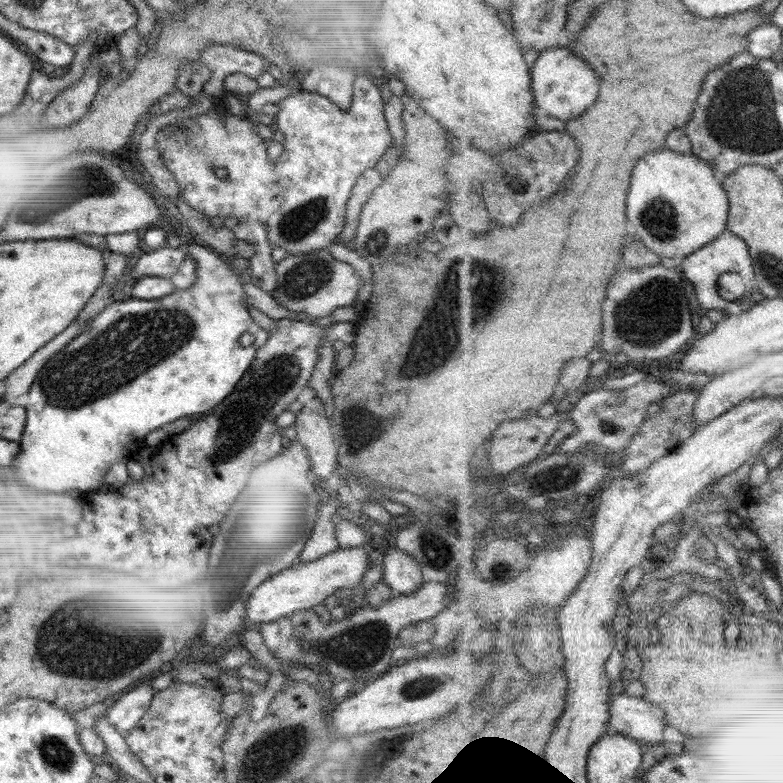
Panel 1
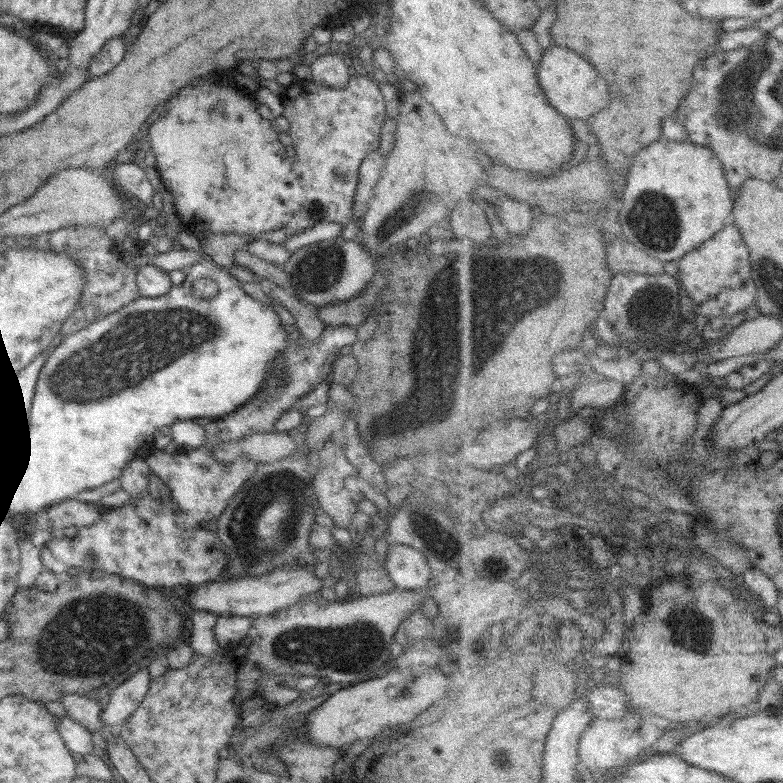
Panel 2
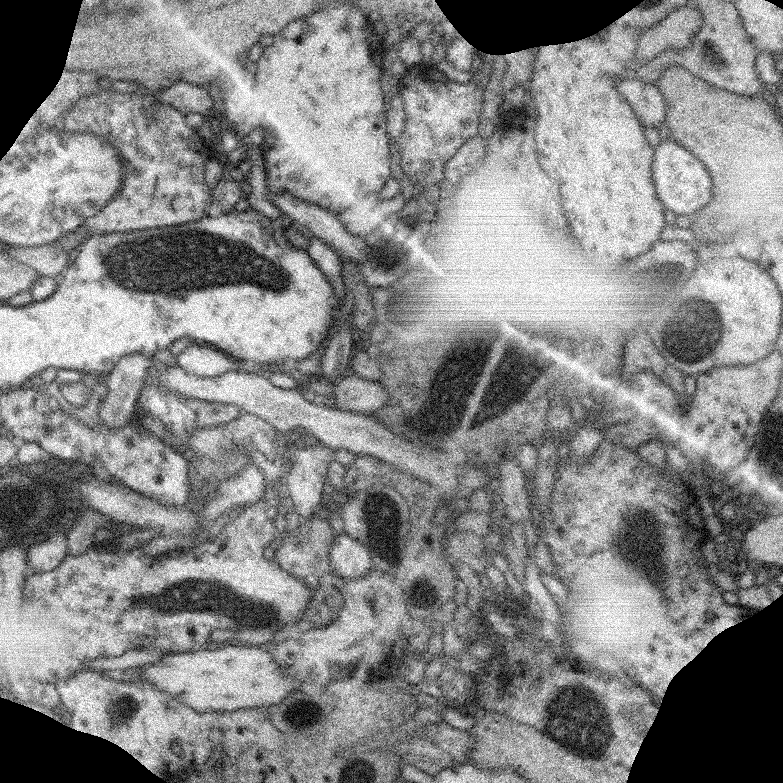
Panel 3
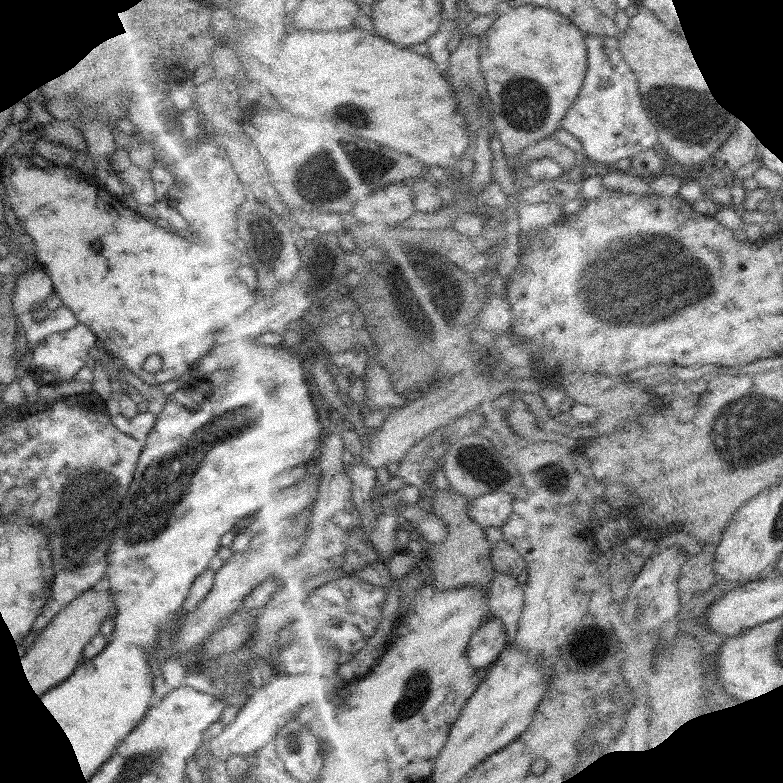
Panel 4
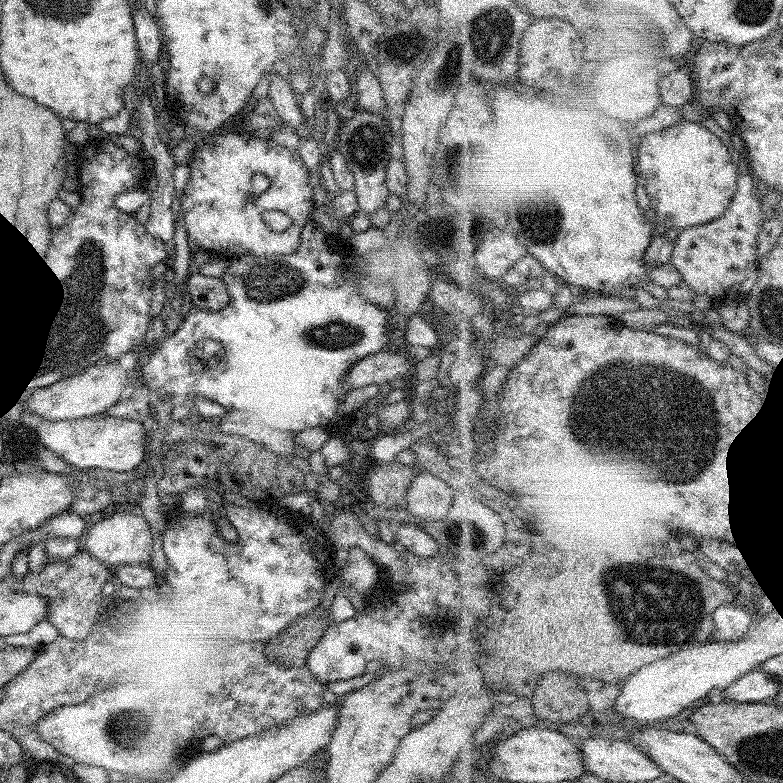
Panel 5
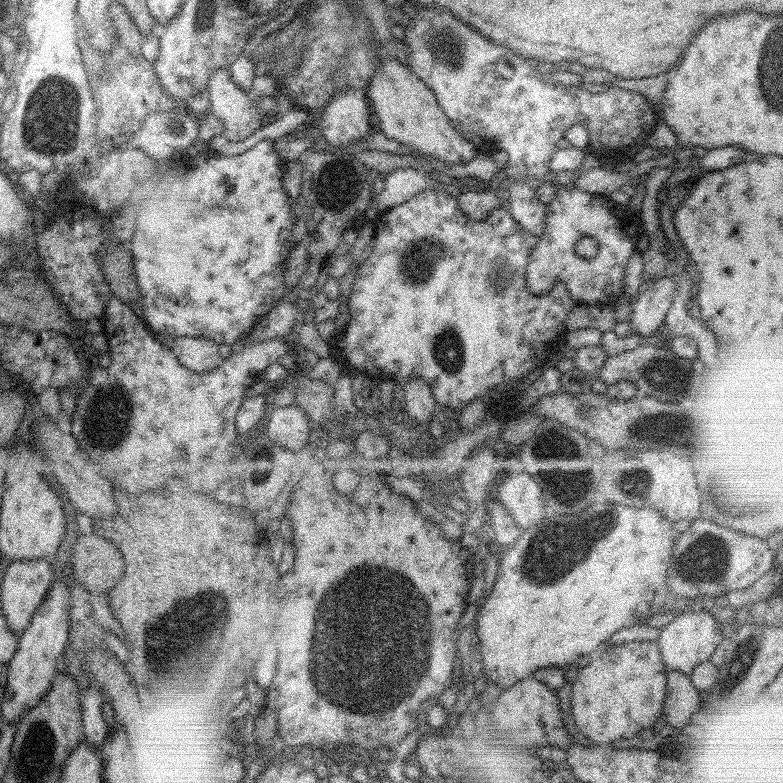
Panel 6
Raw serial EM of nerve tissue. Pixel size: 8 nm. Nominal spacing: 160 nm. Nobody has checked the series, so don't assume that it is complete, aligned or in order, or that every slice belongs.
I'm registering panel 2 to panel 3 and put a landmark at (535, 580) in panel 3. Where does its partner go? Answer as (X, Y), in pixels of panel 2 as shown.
(590, 508)

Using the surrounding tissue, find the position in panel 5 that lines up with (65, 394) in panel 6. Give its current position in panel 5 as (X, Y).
(392, 718)

